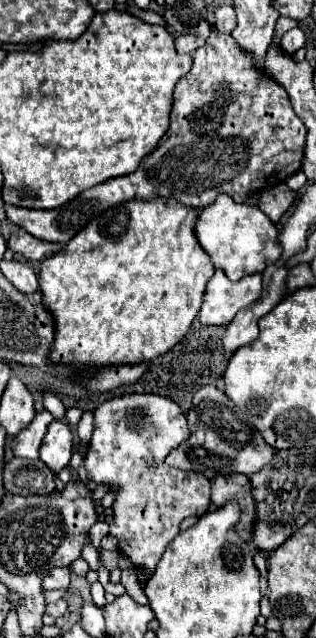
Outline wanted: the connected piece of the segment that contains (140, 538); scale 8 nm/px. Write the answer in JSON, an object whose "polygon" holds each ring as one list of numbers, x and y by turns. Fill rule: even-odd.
{"polygon":[[147,393,109,399,93,415,93,439,85,455,85,469,95,485,105,485,115,495,109,535,119,541,119,551,131,559,135,569,155,571,167,543,177,537,179,523,185,517,203,515,211,503,211,481,205,475,165,465,167,455,189,439,187,419,175,401]]}

